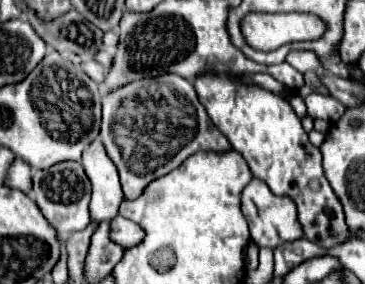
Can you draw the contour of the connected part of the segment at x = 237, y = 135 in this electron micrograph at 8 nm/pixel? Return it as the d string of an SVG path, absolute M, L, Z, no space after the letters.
M198 76L196 92L216 128L228 138L232 148L246 158L252 174L264 180L274 194L294 200L304 238L322 248L346 242L348 226L344 222L342 204L324 176L320 150L310 144L308 134L290 104L278 94L242 86L230 76Z

